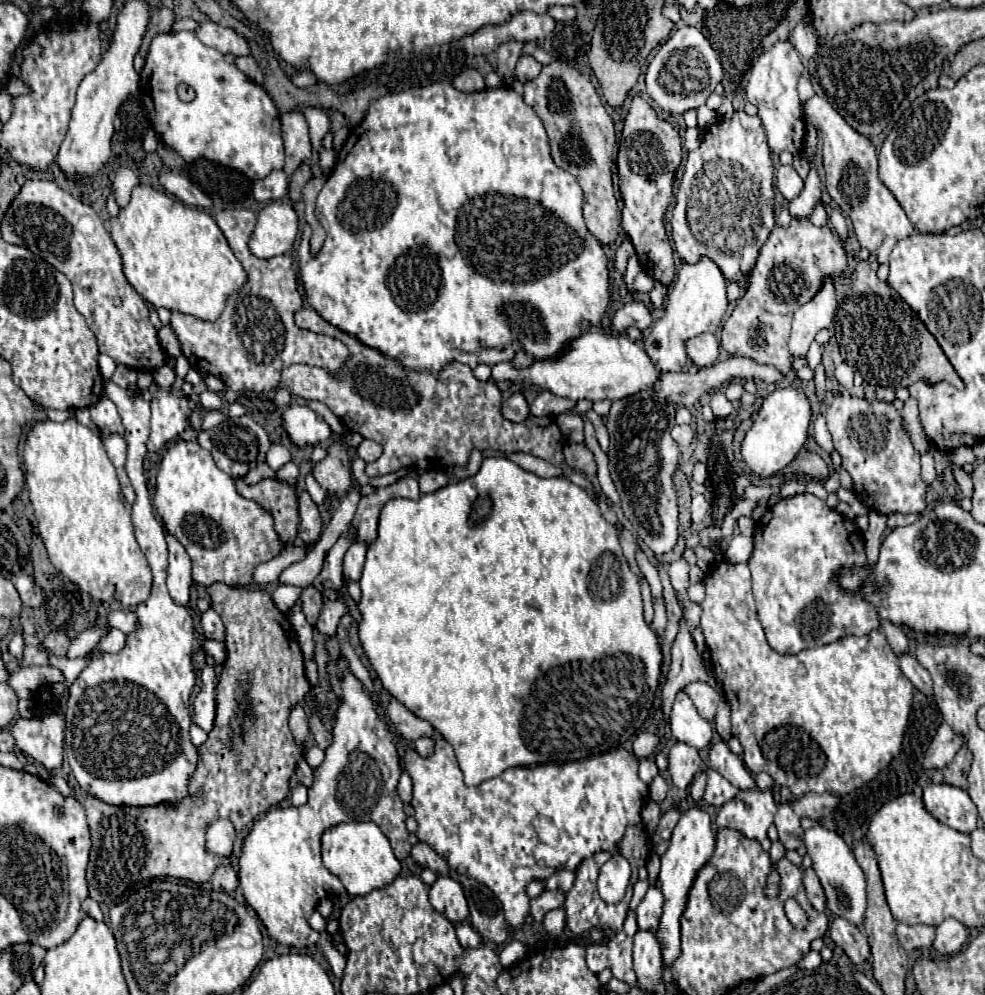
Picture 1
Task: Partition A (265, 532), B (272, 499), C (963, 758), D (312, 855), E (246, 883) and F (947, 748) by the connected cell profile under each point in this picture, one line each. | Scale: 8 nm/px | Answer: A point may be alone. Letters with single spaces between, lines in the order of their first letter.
A
B
C
D E
F

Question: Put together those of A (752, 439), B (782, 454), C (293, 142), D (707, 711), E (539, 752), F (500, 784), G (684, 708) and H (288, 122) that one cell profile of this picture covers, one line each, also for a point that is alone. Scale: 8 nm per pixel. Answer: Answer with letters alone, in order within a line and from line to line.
A B
C H
D
E
F
G

